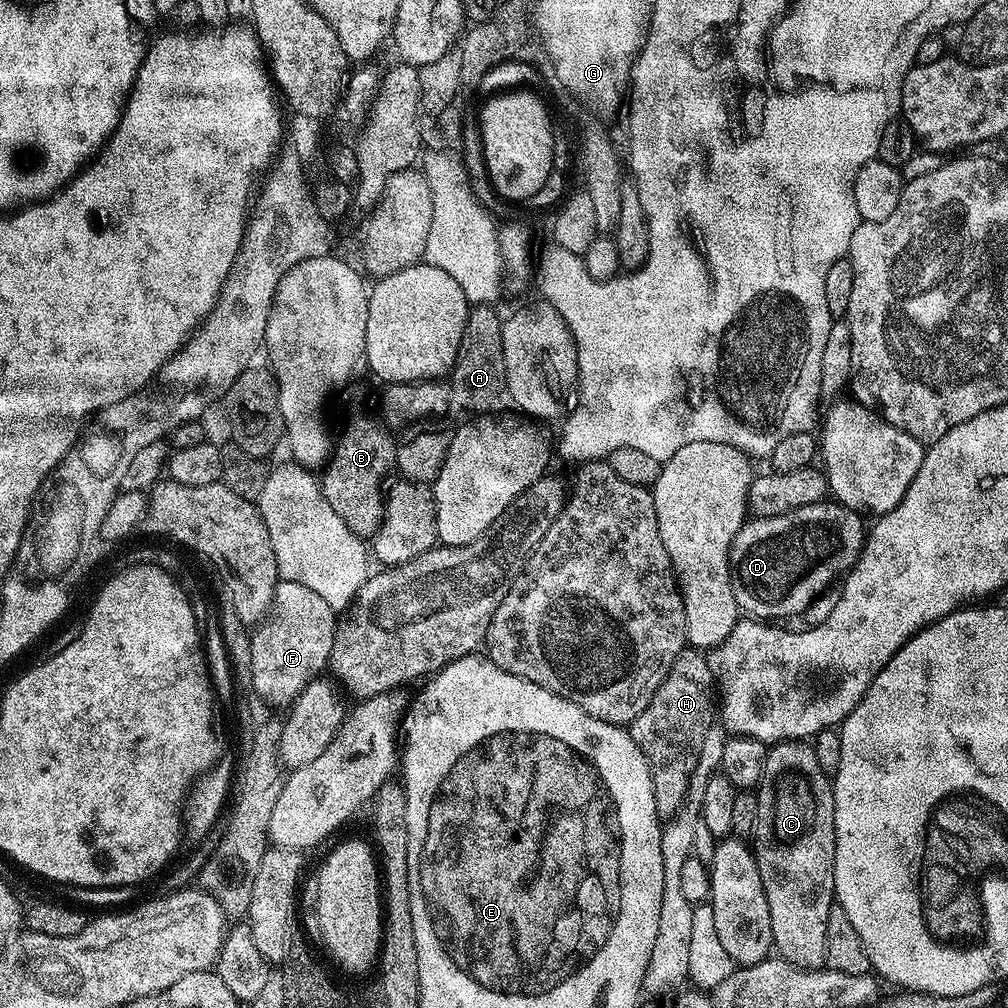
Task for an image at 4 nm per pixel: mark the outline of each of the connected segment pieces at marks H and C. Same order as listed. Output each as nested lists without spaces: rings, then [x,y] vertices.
[[[686,646],[676,655],[676,661],[650,698],[646,710],[642,710],[630,725],[632,741],[648,759],[654,786],[654,806],[660,817],[672,818],[683,807],[706,730],[713,726],[714,681],[708,657],[703,651]]]
[[[786,740],[769,747],[764,773],[755,793],[758,798],[758,818],[754,855],[762,874],[762,890],[766,890],[766,902],[770,906],[770,930],[775,951],[779,959],[789,960],[796,968],[823,968],[826,958],[826,918],[830,918],[830,910],[836,899],[832,780],[822,770],[822,766],[818,766],[818,758],[811,743]]]

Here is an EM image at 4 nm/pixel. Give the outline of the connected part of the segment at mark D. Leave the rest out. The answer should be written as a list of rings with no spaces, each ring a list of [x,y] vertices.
[[[821,502],[819,504],[811,504],[810,506],[802,506],[790,510],[786,514],[778,514],[777,516],[758,516],[755,518],[745,519],[744,525],[738,530],[738,534],[734,534],[732,545],[728,551],[728,569],[730,570],[730,582],[734,590],[734,598],[736,599],[737,609],[741,613],[747,614],[752,618],[759,618],[765,622],[780,622],[783,616],[799,617],[806,610],[806,606],[810,606],[810,602],[819,592],[824,591],[833,583],[832,580],[836,575],[847,573],[857,558],[860,557],[860,551],[864,548],[864,537],[866,535],[865,517],[861,513],[855,512],[853,508],[845,508],[839,502]]]

